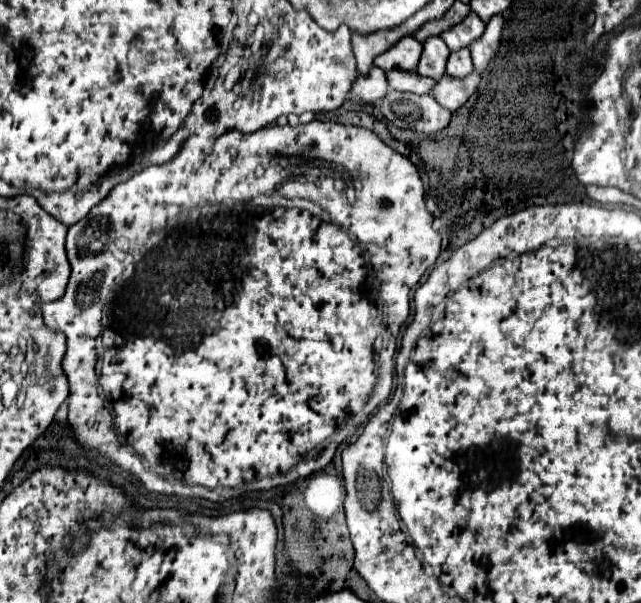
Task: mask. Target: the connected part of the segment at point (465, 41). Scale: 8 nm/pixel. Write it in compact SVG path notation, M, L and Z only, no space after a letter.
M471 13L463 23L459 23L459 27L453 27L451 31L443 33L441 39L447 43L447 47L451 51L459 51L463 47L469 47L473 41L477 41L485 31L485 23Z

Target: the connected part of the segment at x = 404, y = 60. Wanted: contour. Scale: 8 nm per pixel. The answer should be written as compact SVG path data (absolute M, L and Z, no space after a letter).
M407 37L403 39L403 43L399 43L399 47L391 47L387 55L379 55L379 59L375 59L375 65L381 67L383 71L393 71L393 69L415 71L421 53L423 45L417 39Z

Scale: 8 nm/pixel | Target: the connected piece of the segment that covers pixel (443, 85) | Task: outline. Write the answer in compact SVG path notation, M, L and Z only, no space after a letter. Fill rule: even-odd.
M471 73L467 75L467 79L451 79L449 75L445 75L443 79L437 81L433 97L437 99L437 103L441 103L445 109L449 111L457 111L459 107L463 107L463 103L469 101L469 97L477 91L479 87L479 73Z

